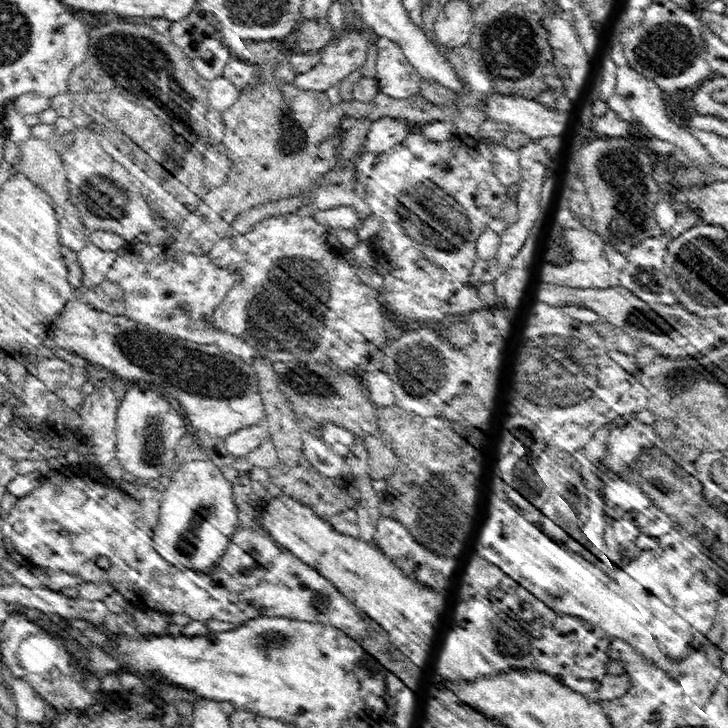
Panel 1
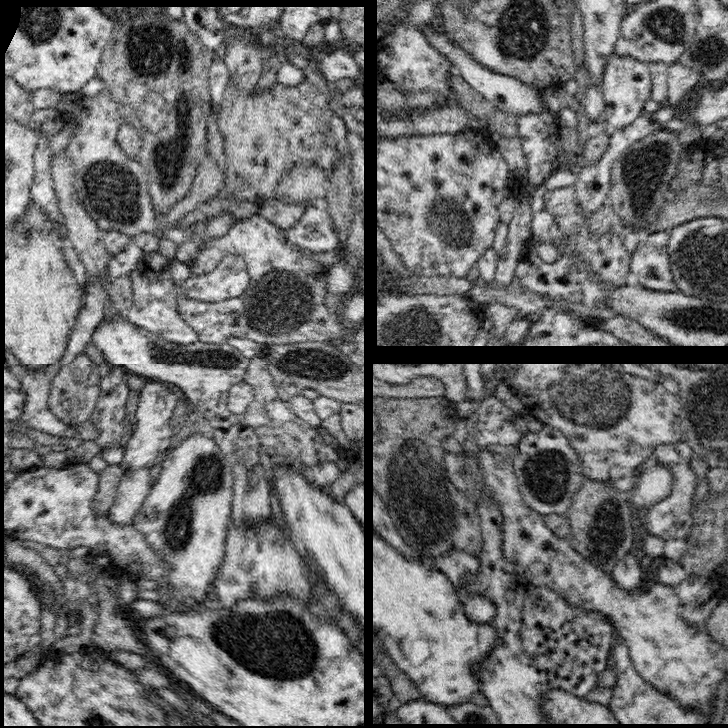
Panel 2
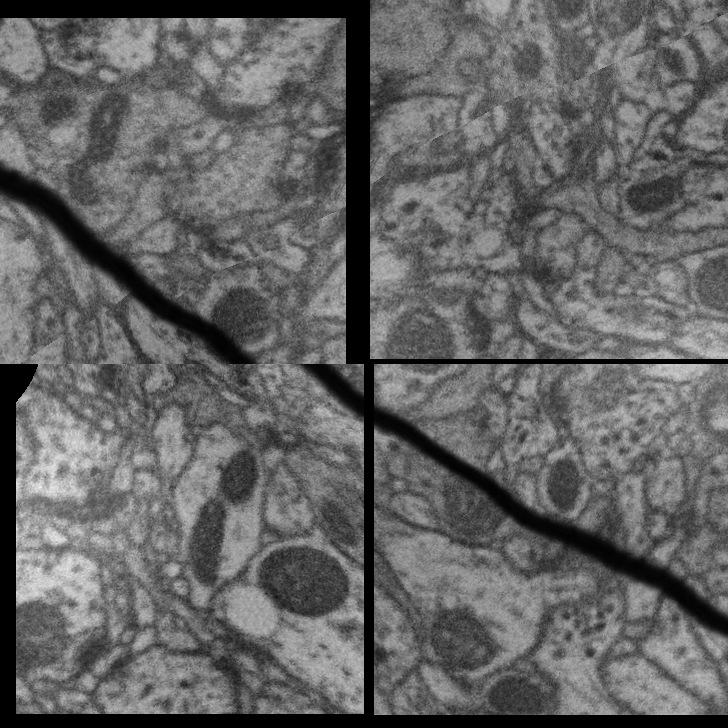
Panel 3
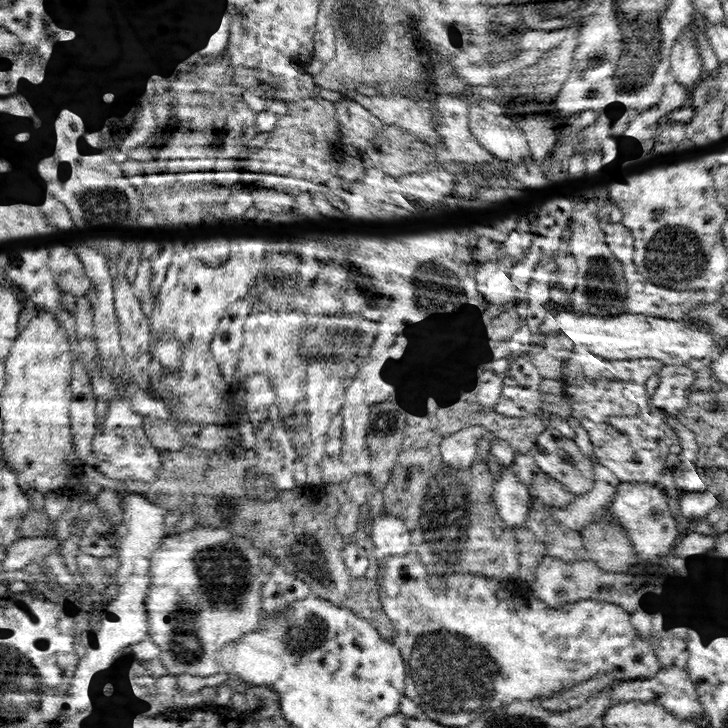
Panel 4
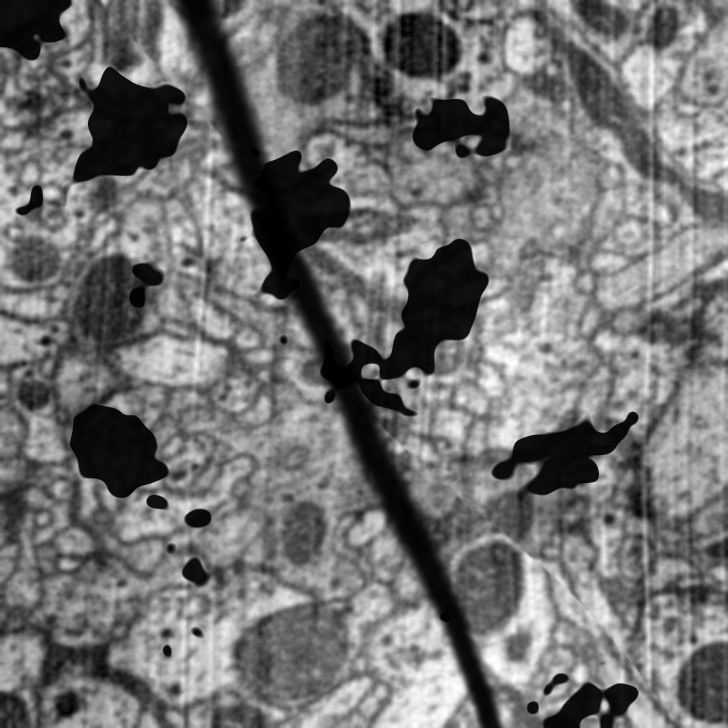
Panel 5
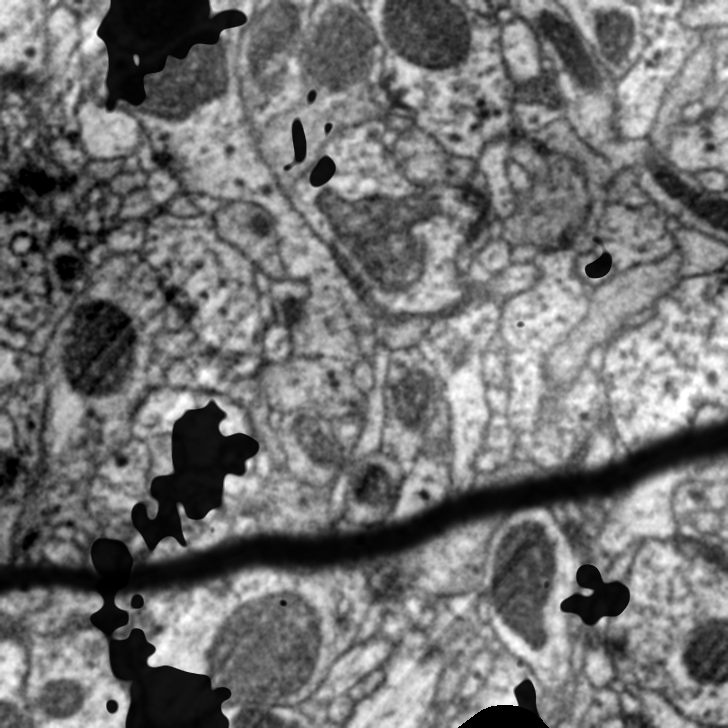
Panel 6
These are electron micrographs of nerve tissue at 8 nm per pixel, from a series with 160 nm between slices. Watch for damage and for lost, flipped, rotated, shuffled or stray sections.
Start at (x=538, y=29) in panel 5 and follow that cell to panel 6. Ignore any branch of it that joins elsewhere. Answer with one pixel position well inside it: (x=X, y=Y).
(x=522, y=60)

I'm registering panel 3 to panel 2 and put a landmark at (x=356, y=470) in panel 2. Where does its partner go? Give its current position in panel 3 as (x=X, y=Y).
(x=403, y=471)

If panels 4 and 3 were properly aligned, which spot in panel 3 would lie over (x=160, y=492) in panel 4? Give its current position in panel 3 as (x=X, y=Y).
(x=190, y=427)

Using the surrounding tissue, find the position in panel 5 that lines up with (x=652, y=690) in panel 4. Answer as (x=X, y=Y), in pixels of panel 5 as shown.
(x=104, y=674)

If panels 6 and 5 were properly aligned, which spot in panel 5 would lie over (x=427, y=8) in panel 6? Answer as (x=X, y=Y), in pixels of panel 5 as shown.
(x=420, y=25)

